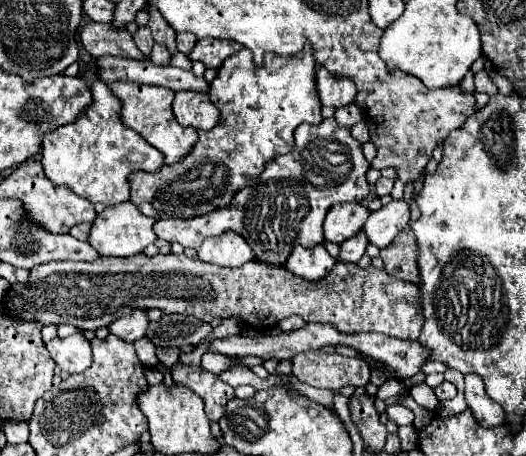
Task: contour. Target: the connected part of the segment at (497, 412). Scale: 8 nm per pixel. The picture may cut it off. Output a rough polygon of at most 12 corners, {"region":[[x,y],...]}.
{"region":[[465,375],[465,401],[479,425],[505,423],[481,377]]}

